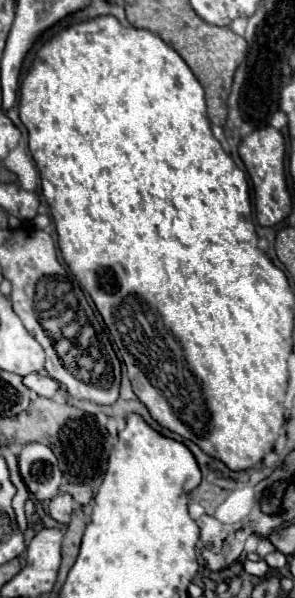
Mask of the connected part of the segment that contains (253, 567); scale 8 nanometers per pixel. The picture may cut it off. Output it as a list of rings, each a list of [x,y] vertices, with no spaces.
[[[246,560],[243,566],[248,574],[254,575],[260,579],[264,579],[270,570],[269,566],[263,560],[257,562]]]

